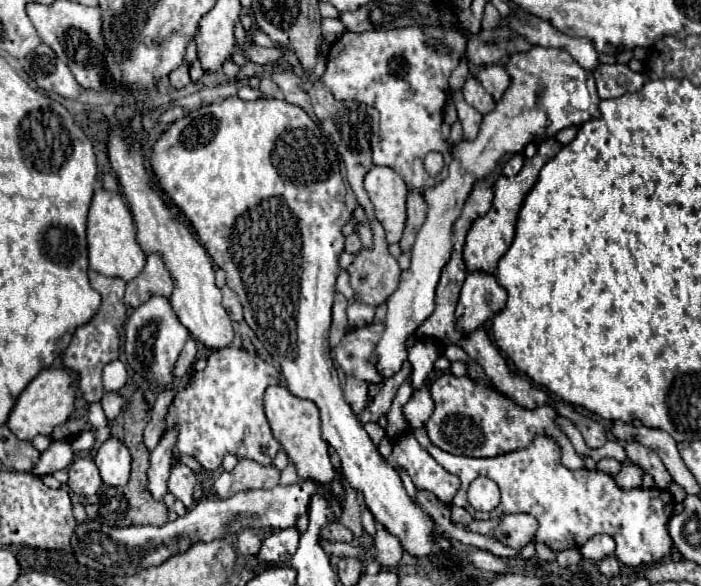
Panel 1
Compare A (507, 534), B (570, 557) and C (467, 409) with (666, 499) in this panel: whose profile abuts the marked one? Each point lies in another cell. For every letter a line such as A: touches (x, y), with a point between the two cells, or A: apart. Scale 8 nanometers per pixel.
A: touches (512, 513)
B: touches (567, 548)
C: touches (461, 455)

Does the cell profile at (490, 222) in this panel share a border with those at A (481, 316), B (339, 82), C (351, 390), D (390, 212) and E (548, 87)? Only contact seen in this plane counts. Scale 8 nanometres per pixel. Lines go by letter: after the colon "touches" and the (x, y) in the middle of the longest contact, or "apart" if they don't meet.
A: touches (481, 272)
B: apart
C: apart
D: apart
E: touches (546, 140)

